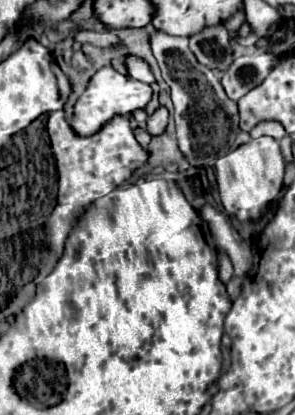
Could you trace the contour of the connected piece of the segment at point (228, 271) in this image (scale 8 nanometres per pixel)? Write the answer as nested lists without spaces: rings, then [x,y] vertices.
[[[218,252],[218,270],[220,270],[220,280],[224,284],[228,284],[232,274],[234,274],[234,268],[232,268],[232,262],[230,262],[226,252]]]

